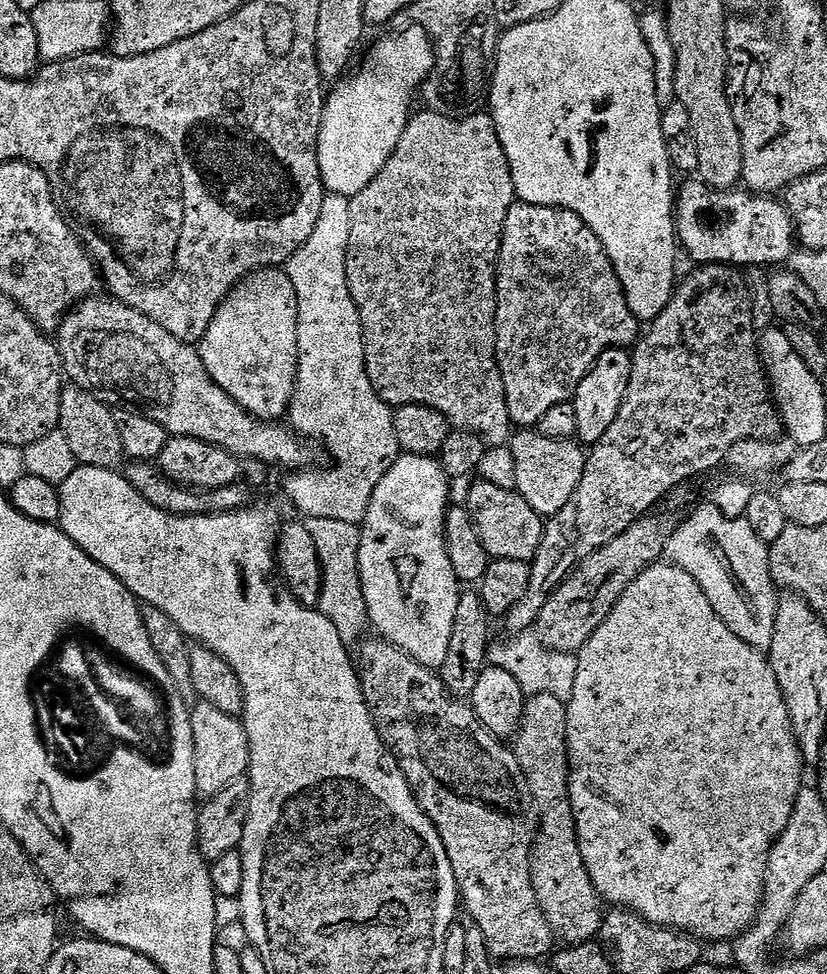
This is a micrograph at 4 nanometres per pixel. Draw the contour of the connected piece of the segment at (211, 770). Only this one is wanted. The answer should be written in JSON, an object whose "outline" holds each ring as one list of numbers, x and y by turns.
{"outline":[[203,702,191,709,194,730,194,786,197,797,207,798,226,790,230,782,244,780,250,762,250,742,241,717,222,714,218,706]]}

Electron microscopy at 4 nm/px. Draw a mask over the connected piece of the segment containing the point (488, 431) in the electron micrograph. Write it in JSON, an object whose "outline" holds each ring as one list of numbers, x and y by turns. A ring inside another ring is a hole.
{"outline":[[420,110,417,116,415,113,409,119,406,130,402,134,395,152,392,153,392,156,386,162,386,166,382,166,382,170,376,175,374,182,370,182,370,186,366,186,366,190,362,190,356,196,351,197,348,202,350,206,350,242,348,243,348,253,346,254,346,278,348,279,348,289,352,295,352,301,360,315,360,324,364,328,364,365,374,390,389,406,399,406,401,404,425,404,430,406,434,410,441,412,453,429,461,432,472,432,488,446,507,445,510,440,508,428,511,429,513,427,510,410,508,409,508,399,506,398,506,386,502,382,502,374,496,361,496,273,500,262,500,239,504,236,504,223,508,217,508,212,512,209,512,205,517,203,517,200,516,187,514,186,512,171,510,170,510,162,506,158,506,150,498,138,496,123,492,121,492,117,487,111,478,112,475,116,463,116,459,120,458,118,443,116,437,112]]}

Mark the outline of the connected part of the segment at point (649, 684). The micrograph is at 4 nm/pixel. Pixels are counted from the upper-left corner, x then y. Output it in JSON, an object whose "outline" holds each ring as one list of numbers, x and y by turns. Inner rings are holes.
{"outline":[[661,562,652,565,645,570,641,576,628,587,626,594,614,606,610,618,598,626,594,638,586,642,586,646,580,649,576,662,576,677,574,678,574,694,568,705,568,800,572,804,572,810,576,818,576,836,580,840,580,849,582,858,586,862,586,870,598,890,598,894,609,905,628,908,631,912,637,912,642,918,646,918,652,924,660,924,664,928,679,928,681,932,690,932,701,941,707,940,728,940,735,941,737,936,741,936,756,920,760,912,760,904,764,900,764,883,766,882,766,870,768,869,768,856,772,852,772,847,778,842,778,838,786,830,790,818,794,814,796,799,800,794,802,781,806,765,800,755,799,742,795,738,795,732,792,729,791,716,788,713,786,702,783,698,783,692,779,688,778,678,769,664,769,657,761,649,752,648,738,634,734,634,729,628,723,627,720,623,720,615,710,606,706,594,694,582,690,574,686,574,680,568,671,562]]}

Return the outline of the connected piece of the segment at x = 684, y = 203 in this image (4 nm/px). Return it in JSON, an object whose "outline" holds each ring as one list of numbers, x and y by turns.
{"outline":[[688,178,676,194,676,238,681,249,692,255,693,265,726,264,737,270,744,268,775,269,791,261,798,248,797,226,792,213,780,198,753,194,747,190,711,188,699,178]]}

